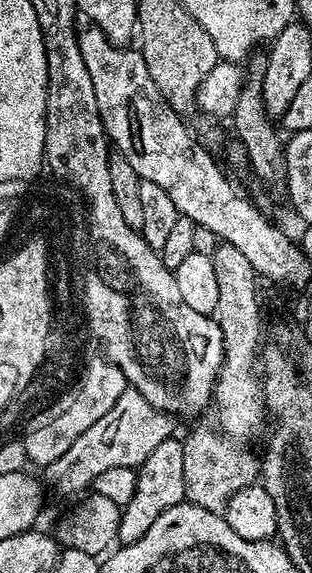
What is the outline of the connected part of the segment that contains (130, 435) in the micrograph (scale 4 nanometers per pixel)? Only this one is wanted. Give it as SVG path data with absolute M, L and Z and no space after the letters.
M126 386L119 401L111 405L111 410L104 417L99 417L99 421L95 421L95 425L91 425L91 429L87 429L83 437L78 437L75 445L71 445L71 449L67 449L67 453L63 453L59 461L44 468L43 475L65 495L73 495L81 490L84 492L92 488L95 477L107 469L120 466L134 469L140 467L161 442L167 441L174 434L173 423L174 420L164 411L155 409L155 405L151 405L151 401L143 397L143 393Z

